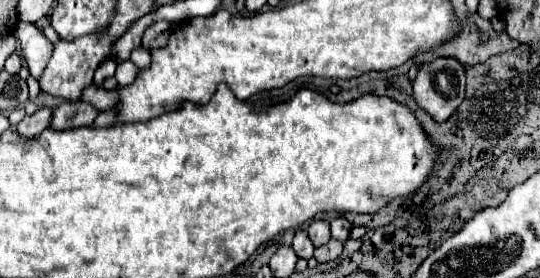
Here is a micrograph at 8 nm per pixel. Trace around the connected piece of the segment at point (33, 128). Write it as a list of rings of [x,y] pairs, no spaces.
[[[47,107],[37,111],[37,113],[33,113],[33,115],[27,115],[17,125],[17,133],[27,137],[27,139],[31,139],[31,137],[35,137],[37,133],[41,133],[41,131],[45,131],[49,127],[49,117],[51,117],[51,109],[47,109]]]

